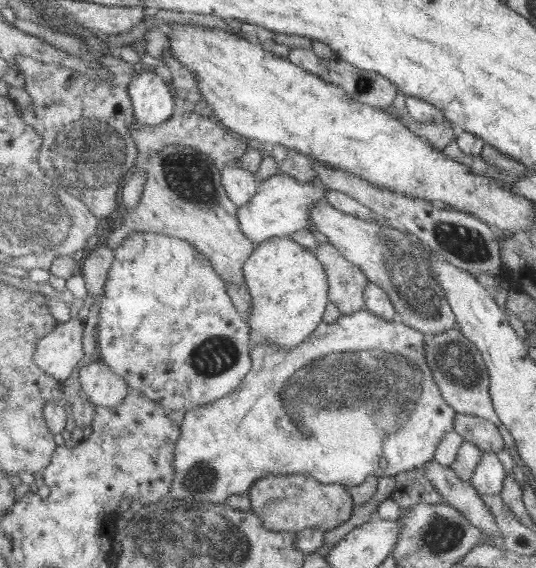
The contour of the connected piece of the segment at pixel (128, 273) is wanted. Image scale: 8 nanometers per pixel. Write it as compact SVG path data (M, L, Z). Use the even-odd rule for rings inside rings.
M155 233L132 234L124 242L117 244L115 250L116 261L112 264L104 295L102 295L102 308L100 309L100 318L96 326L99 331L95 335L103 362L108 364L116 374L120 374L128 382L131 389L138 389L140 392L144 392L154 402L162 404L162 407L168 413L178 412L178 410L188 412L192 409L200 408L200 406L206 406L210 402L219 401L220 398L224 398L227 394L233 393L238 389L244 377L248 376L248 373L252 370L251 349L253 345L251 328L249 323L242 318L242 314L238 312L238 308L234 306L234 302L230 294L228 294L228 284L219 276L211 260L188 241Z

